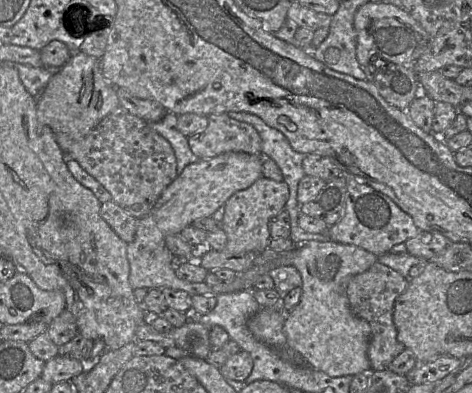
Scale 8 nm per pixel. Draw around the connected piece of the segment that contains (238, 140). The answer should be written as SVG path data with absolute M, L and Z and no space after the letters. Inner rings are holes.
M227 113L207 117L207 127L188 137L189 147L199 160L226 152L261 154L261 137L252 125L233 119Z

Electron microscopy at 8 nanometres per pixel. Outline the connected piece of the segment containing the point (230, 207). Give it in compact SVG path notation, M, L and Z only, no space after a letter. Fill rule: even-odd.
M264 176L247 189L234 193L223 206L223 216L219 223L227 235L225 251L230 253L260 252L269 247L271 235L270 221L285 209L289 198L289 187Z

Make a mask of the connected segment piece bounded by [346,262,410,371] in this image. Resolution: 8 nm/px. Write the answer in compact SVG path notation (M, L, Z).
M374 263L368 270L349 278L346 294L351 311L359 318L366 320L371 327L368 347L368 358L371 370L379 371L388 368L390 363L406 348L397 339L397 329L393 322L393 311L396 299L407 289L408 279L394 269Z

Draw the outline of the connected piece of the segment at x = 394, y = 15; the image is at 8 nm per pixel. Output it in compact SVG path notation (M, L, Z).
M367 2L355 13L354 28L357 32L356 56L366 73L372 56L379 55L398 65L412 65L429 46L425 29L403 8L384 2Z

